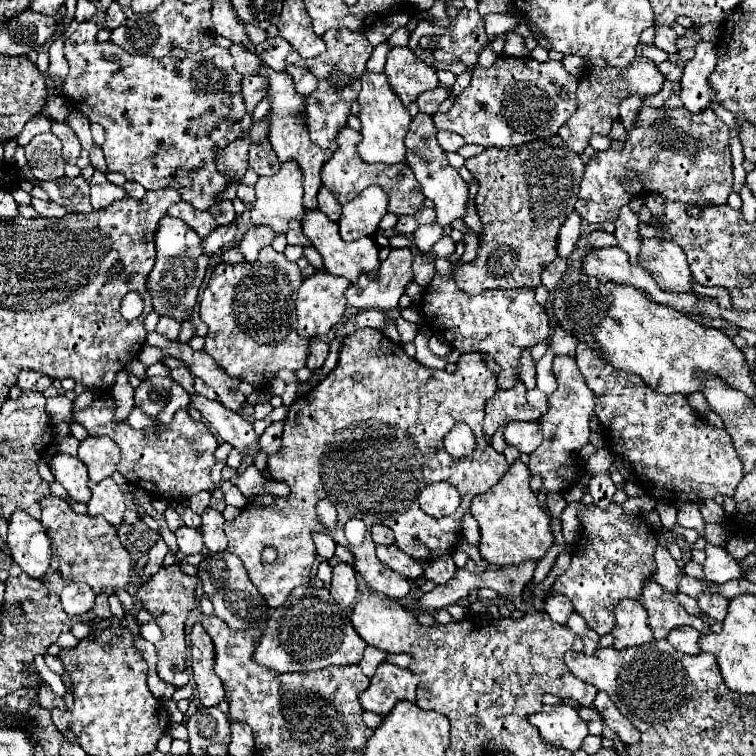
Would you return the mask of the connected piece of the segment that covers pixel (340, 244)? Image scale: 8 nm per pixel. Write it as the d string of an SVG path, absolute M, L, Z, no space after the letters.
M308 210L304 214L302 226L304 226L304 234L310 238L312 246L320 252L320 256L324 260L324 270L328 274L344 276L344 278L348 278L352 282L358 280L360 274L368 274L370 278L374 278L378 274L380 260L378 260L378 246L376 246L374 238L360 238L360 240L354 240L354 242L344 242L340 238L338 224L328 220L328 216L324 212L320 212L320 210Z

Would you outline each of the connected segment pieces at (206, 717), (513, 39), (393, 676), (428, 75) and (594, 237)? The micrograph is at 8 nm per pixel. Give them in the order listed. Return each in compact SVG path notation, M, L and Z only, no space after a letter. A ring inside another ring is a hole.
M198 708L196 714L188 720L194 720L196 730L202 738L214 744L226 744L230 742L230 722L220 712L220 708Z
M506 32L504 34L504 54L508 56L528 56L528 50L524 48L524 38L518 32Z
M382 662L372 676L370 688L360 694L360 704L366 712L386 716L400 700L416 702L416 688L420 678L408 668Z
M392 48L388 52L384 74L404 106L416 102L422 92L438 86L436 70L422 62L410 48Z
M596 230L588 236L588 248L604 248L604 246L618 246L614 234L608 234L606 230Z

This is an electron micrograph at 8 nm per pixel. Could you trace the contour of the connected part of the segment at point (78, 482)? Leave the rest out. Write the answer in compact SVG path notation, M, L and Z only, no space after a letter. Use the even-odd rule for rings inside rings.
M56 454L50 462L50 470L60 482L72 500L76 502L88 502L92 492L88 488L88 468L82 464L76 456L68 454Z

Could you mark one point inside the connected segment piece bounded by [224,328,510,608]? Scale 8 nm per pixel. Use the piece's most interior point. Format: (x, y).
(358, 443)

